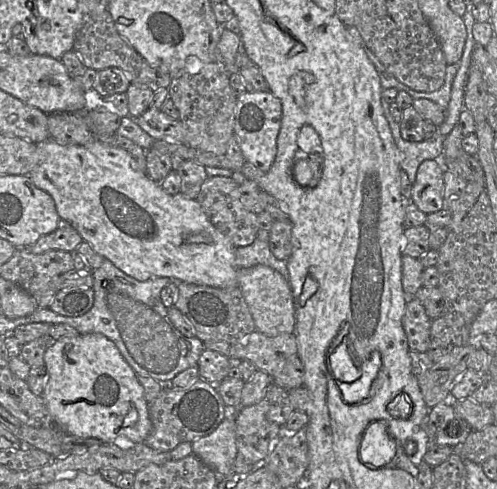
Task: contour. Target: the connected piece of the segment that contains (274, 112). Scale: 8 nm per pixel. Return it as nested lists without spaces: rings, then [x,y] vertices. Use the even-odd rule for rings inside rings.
[[[270,91],[245,92],[237,97],[234,111],[234,136],[236,136],[246,162],[267,172],[277,154],[277,138],[281,128],[282,104]]]

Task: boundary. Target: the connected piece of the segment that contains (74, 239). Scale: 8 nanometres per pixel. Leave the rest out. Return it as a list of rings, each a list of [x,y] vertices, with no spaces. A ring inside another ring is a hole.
[[[60,220],[55,231],[42,236],[36,243],[20,249],[26,249],[34,254],[50,250],[76,252],[83,241],[79,232],[70,223]]]

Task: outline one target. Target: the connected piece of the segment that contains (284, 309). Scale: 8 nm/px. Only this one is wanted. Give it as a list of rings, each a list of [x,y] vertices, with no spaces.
[[[265,265],[238,269],[238,286],[249,307],[256,330],[268,335],[295,333],[296,307],[289,281],[278,271]]]

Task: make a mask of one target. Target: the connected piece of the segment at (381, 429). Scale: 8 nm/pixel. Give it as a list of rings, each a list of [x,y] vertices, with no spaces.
[[[374,421],[365,430],[359,448],[360,460],[377,468],[389,464],[396,455],[394,441],[384,421]]]

